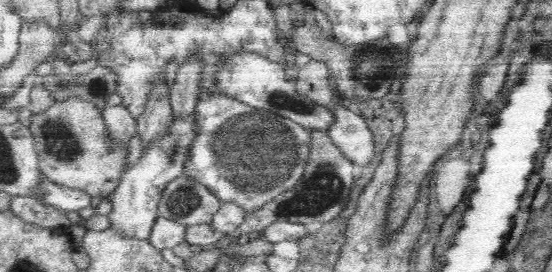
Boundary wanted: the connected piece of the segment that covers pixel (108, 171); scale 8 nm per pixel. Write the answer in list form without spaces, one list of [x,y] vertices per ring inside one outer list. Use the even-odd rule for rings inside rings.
[[[72,94],[68,100],[55,101],[46,110],[32,112],[29,128],[41,173],[88,196],[108,199],[126,168],[129,139],[111,136],[102,111],[96,103]]]

